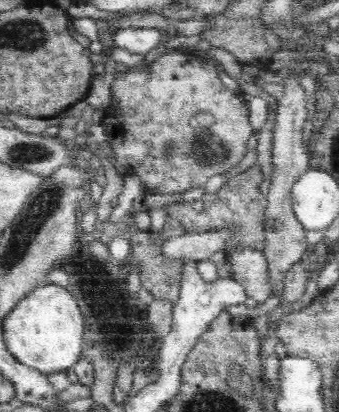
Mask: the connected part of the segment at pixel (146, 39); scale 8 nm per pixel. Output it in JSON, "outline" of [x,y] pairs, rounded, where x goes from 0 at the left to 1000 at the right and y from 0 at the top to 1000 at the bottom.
{"outline":[[[372,66],[327,78],[333,109],[369,117],[392,131],[431,133],[460,117],[493,85],[484,78],[457,78],[428,68]]]}

